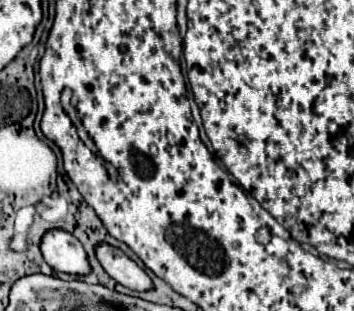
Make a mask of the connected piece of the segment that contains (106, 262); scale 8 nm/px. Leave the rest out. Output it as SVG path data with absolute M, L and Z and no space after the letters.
M97 243L95 255L101 267L107 271L107 275L113 277L123 287L129 287L135 291L147 291L153 287L149 275L135 261L131 261L121 249L109 243Z

